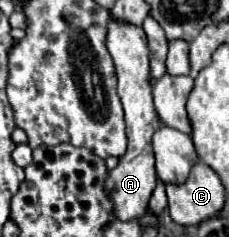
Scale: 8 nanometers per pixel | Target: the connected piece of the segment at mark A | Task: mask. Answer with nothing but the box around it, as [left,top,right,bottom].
[105,19,159,221]

